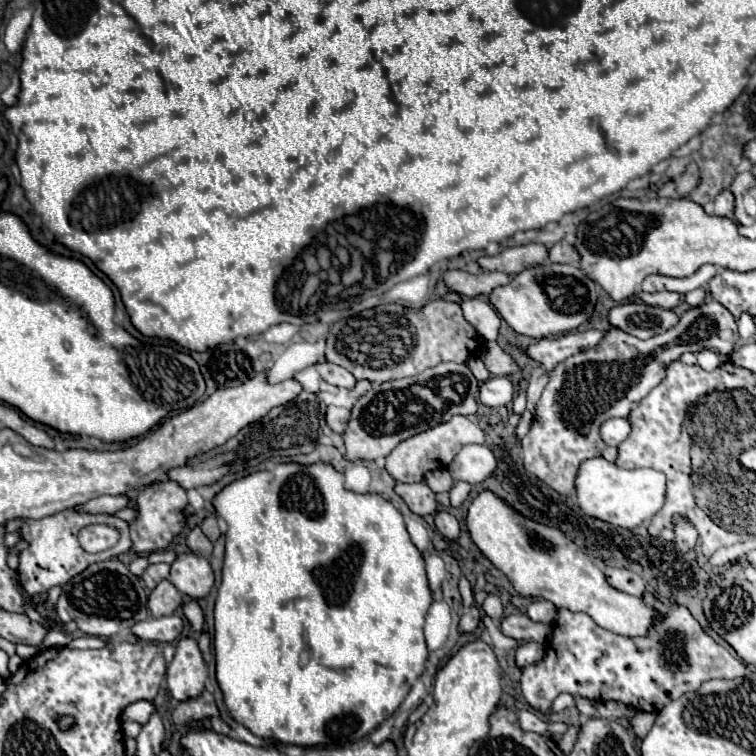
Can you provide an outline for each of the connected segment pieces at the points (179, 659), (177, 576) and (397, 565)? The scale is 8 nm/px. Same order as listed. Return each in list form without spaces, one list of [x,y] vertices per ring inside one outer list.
[[[194,637],[178,639],[172,663],[166,669],[166,681],[172,697],[176,701],[186,701],[198,697],[204,691],[204,681],[208,677],[206,663],[198,649]]]
[[[178,553],[170,565],[168,581],[192,599],[200,599],[210,593],[214,575],[210,563],[196,553]]]
[[[280,463],[272,471],[258,471],[238,479],[216,495],[214,507],[228,523],[226,557],[222,567],[222,585],[214,607],[214,651],[216,679],[224,693],[224,703],[236,723],[242,723],[256,737],[272,739],[282,745],[346,745],[362,739],[382,721],[386,721],[404,701],[410,687],[422,675],[428,649],[424,643],[424,617],[432,603],[430,587],[426,585],[424,557],[410,541],[400,511],[380,495],[358,495],[344,489],[344,475],[332,465],[298,465]]]

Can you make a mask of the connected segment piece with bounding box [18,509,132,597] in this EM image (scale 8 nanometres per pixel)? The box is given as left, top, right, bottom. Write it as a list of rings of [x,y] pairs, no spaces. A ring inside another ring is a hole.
[[[64,509],[62,513],[38,519],[38,521],[24,521],[22,525],[22,537],[30,543],[30,547],[26,551],[20,551],[20,583],[26,589],[28,595],[32,597],[40,597],[46,595],[48,589],[52,589],[54,585],[64,585],[68,583],[74,575],[82,573],[88,565],[92,565],[94,561],[106,561],[112,557],[118,557],[122,553],[128,553],[128,549],[132,547],[130,541],[130,533],[128,533],[128,523],[122,521],[116,515],[108,515],[108,513],[80,513],[76,509]],[[92,523],[108,523],[120,529],[120,541],[102,553],[86,553],[80,545],[78,545],[78,529],[92,525]]]

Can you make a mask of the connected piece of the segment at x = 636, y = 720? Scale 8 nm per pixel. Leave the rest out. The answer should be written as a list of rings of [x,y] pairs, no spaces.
[[[636,711],[632,715],[630,733],[634,735],[634,739],[646,737],[646,733],[650,731],[650,725],[654,725],[654,717],[656,717],[656,713],[646,713],[646,711]]]

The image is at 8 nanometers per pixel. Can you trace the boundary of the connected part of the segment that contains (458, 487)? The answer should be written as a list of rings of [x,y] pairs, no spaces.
[[[456,481],[454,483],[454,487],[448,491],[448,497],[450,497],[450,505],[452,507],[460,507],[466,499],[468,499],[468,495],[470,495],[470,483],[464,483],[464,481]]]

